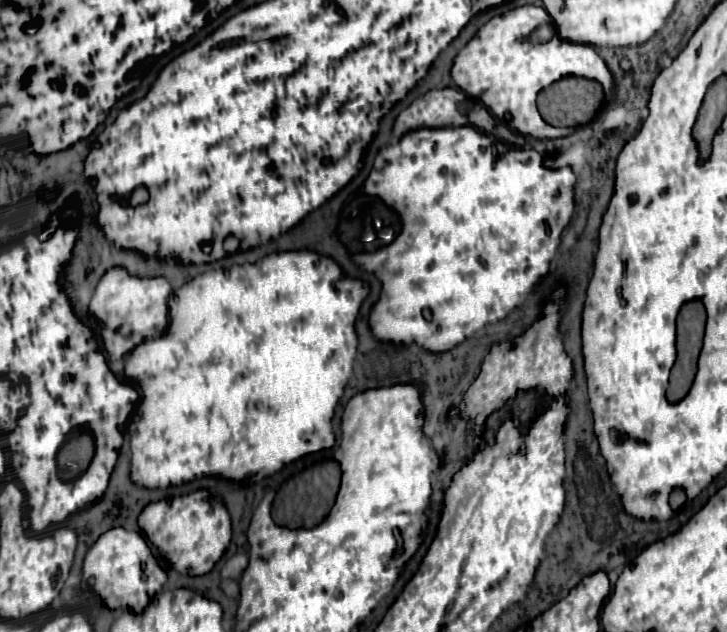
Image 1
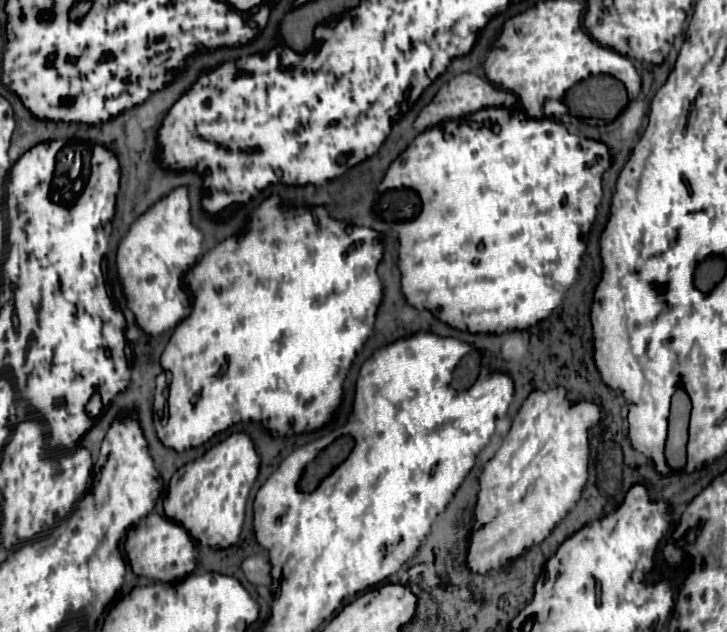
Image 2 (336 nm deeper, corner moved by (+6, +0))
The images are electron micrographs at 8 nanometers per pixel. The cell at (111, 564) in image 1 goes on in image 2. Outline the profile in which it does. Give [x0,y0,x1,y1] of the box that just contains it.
[125,512,197,582]

